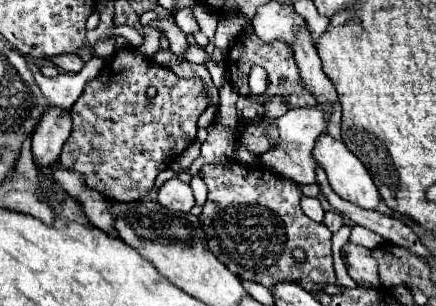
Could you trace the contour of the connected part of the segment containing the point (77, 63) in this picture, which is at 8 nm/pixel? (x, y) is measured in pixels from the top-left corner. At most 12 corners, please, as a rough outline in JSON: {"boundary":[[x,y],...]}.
{"boundary":[[60,55],[50,59],[64,71],[78,73],[84,61],[78,55]]}

